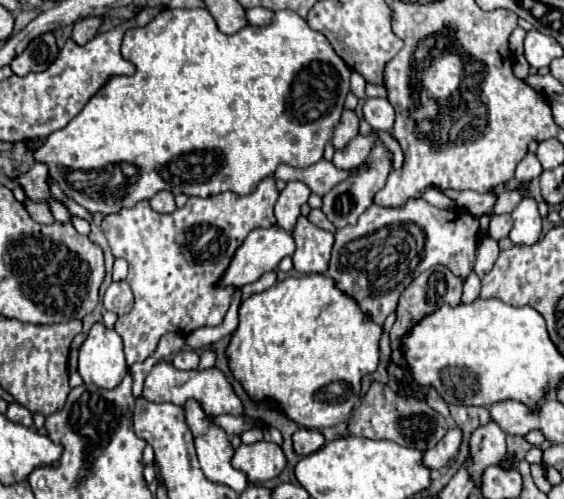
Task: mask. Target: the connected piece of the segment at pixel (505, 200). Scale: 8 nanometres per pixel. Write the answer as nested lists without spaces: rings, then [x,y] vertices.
[[[497,186],[497,214],[505,214],[511,212],[521,200],[521,190],[515,188],[511,192],[507,192],[503,186]]]

